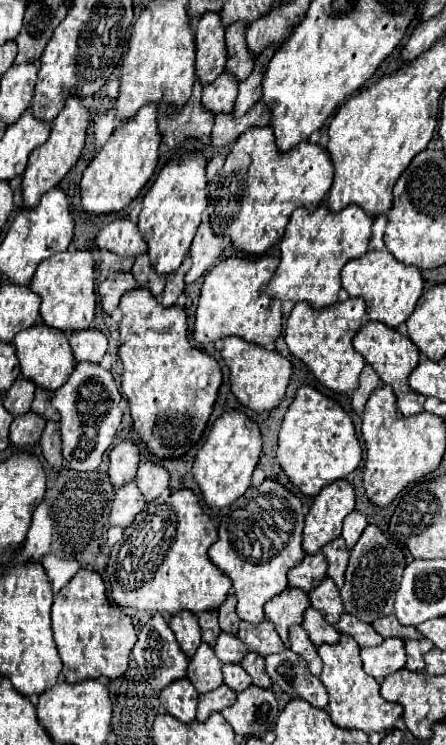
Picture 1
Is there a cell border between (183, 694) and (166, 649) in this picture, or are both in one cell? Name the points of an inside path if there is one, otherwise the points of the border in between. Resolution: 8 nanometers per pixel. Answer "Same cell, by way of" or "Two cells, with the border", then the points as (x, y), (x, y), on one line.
Two cells, with the border (158, 693), (161, 692), (161, 690), (164, 690), (167, 686), (170, 686), (173, 682), (175, 682), (175, 680), (180, 680), (186, 677)

